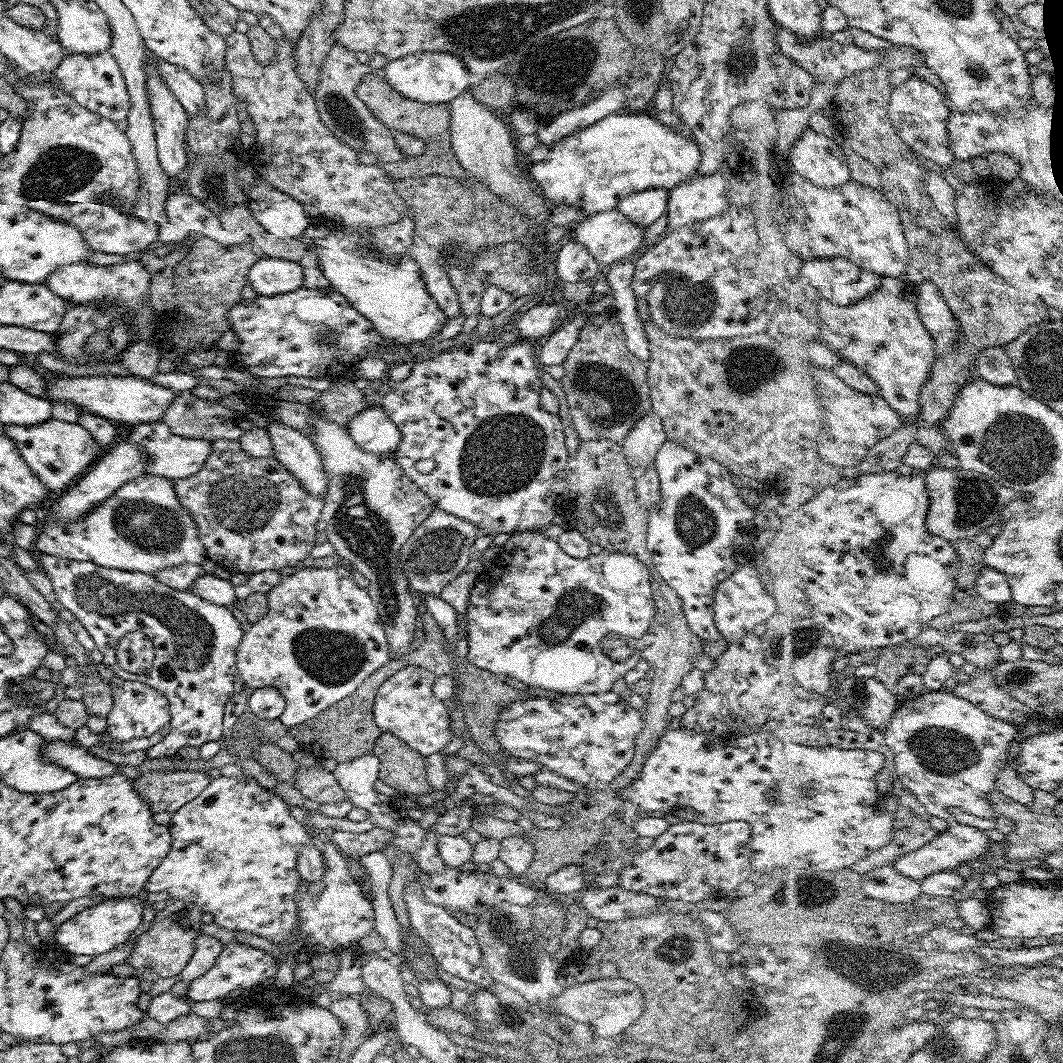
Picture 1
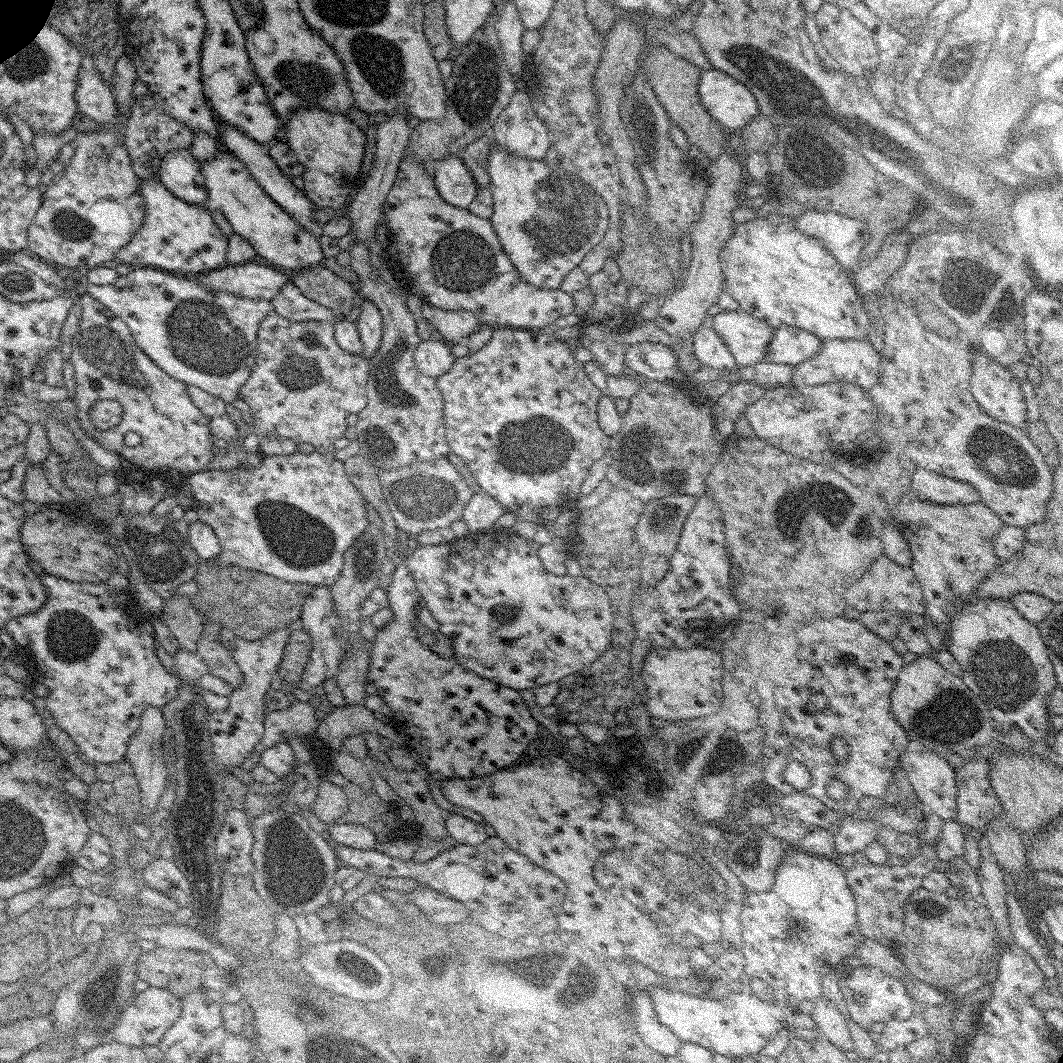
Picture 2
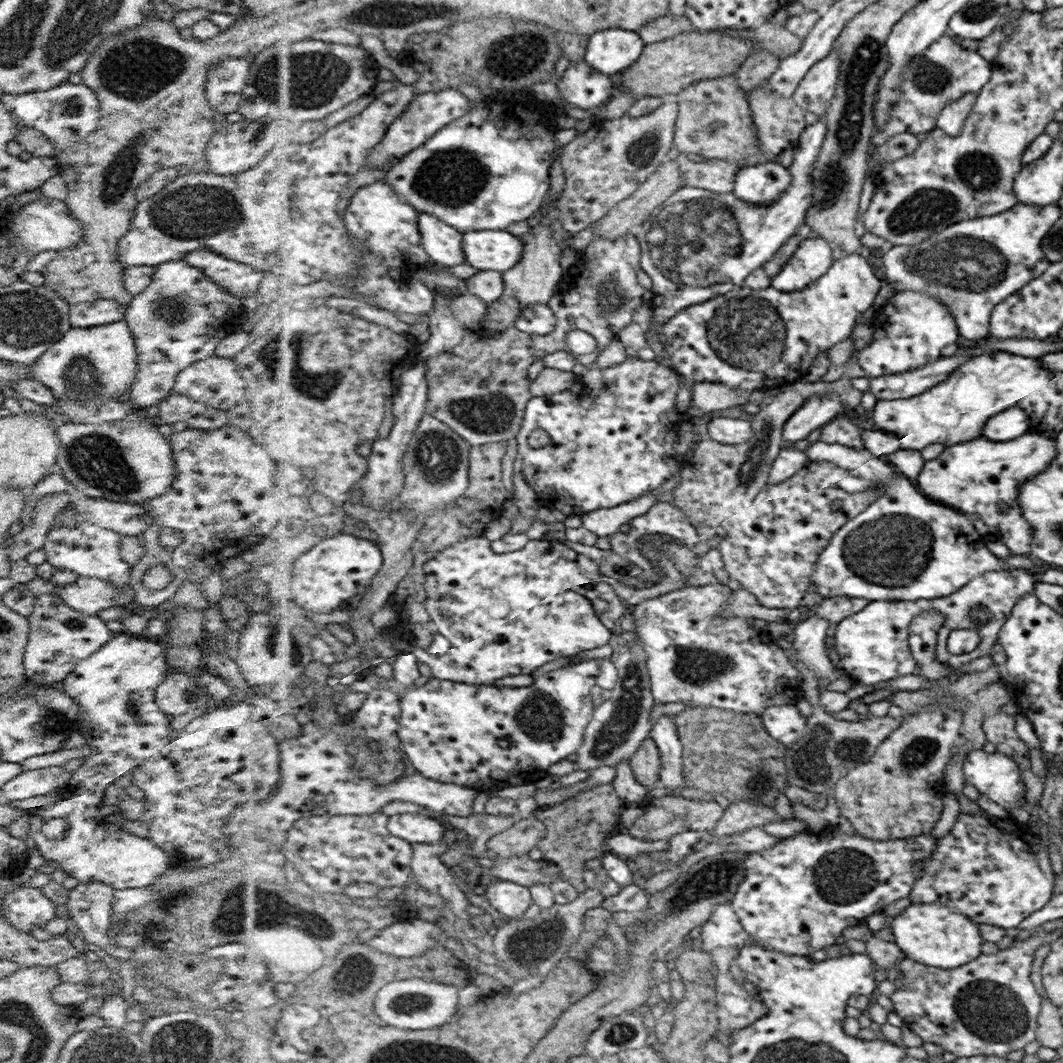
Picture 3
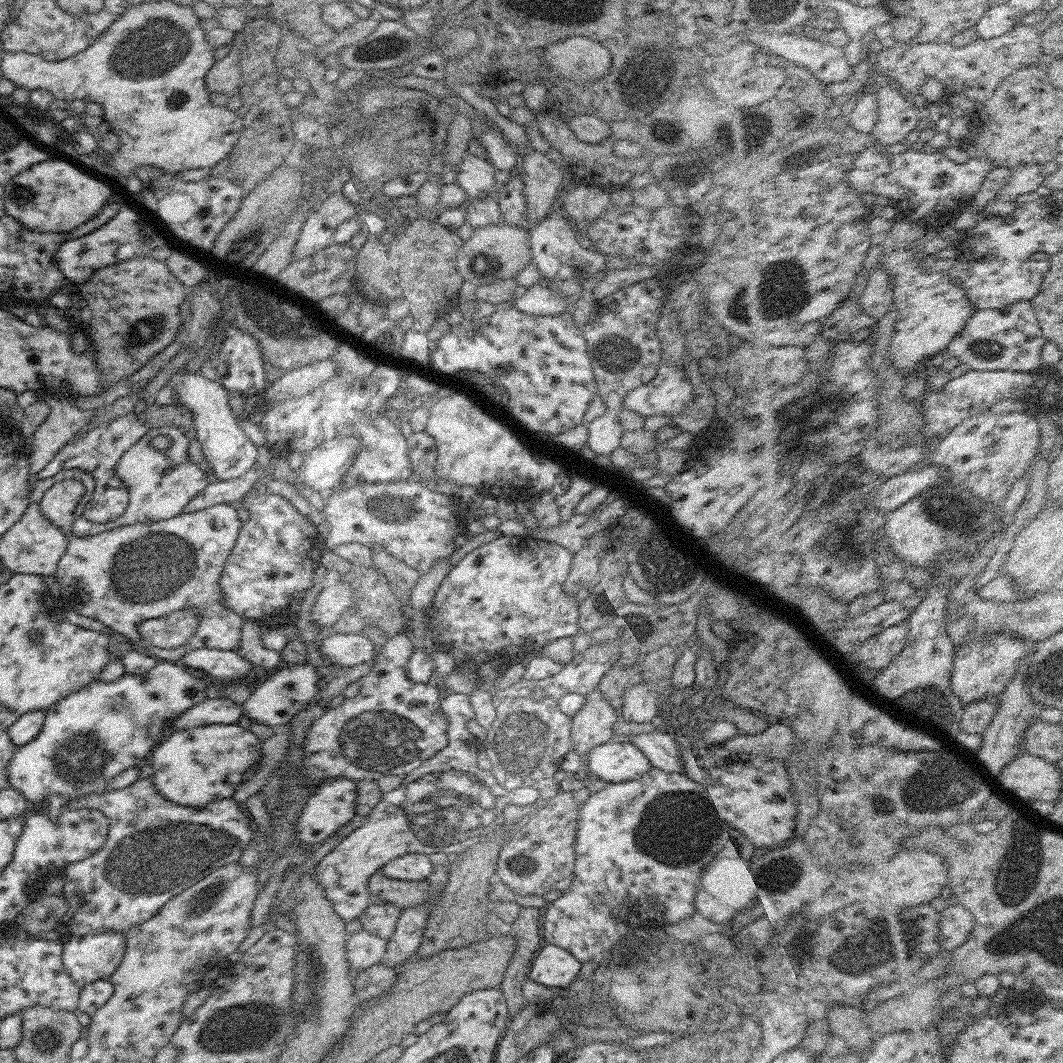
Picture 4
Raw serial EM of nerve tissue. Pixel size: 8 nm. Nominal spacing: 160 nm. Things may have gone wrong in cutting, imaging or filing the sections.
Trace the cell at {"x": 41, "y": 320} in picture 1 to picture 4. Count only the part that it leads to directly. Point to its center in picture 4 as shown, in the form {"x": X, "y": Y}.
{"x": 44, "y": 849}

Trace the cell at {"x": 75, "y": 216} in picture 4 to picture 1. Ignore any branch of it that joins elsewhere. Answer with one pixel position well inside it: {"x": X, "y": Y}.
{"x": 94, "y": 931}

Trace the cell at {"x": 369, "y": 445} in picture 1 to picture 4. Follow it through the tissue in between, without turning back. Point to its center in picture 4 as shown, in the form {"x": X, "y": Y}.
{"x": 345, "y": 649}

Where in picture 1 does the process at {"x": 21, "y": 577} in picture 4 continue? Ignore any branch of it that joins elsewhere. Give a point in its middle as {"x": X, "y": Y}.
{"x": 57, "y": 452}

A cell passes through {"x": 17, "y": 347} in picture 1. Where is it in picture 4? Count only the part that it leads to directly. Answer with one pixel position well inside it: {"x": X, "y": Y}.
{"x": 219, "y": 710}

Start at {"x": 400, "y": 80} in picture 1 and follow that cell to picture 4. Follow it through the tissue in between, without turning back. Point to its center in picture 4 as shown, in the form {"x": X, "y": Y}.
{"x": 555, "y": 966}

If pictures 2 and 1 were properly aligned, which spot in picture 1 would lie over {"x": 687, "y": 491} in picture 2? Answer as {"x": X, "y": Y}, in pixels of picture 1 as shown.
{"x": 645, "y": 421}

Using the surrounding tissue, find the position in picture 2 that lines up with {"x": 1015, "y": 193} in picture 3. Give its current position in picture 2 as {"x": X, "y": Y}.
{"x": 315, "y": 1}

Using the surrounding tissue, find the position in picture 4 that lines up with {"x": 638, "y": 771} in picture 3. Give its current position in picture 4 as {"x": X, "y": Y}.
{"x": 352, "y": 316}

